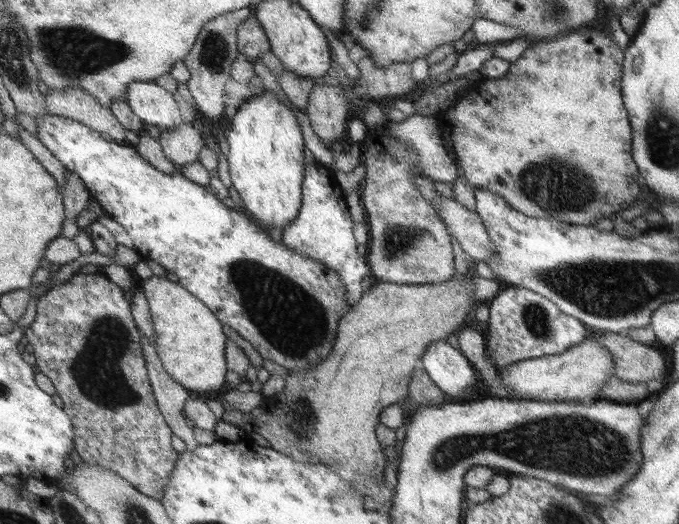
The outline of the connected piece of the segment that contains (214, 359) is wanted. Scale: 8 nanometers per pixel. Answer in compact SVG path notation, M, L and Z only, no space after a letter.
M156 275L141 282L154 324L153 344L164 371L190 393L217 393L226 384L228 372L224 360L223 321L180 282Z

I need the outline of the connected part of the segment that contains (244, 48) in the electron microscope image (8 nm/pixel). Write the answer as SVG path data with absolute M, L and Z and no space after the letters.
M252 15L238 27L238 50L248 62L262 62L264 54L271 51L269 38L260 21Z

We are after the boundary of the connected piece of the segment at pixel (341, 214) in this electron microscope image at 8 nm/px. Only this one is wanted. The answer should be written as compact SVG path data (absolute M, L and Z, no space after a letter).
M314 161L307 166L303 193L303 206L300 207L299 215L288 226L283 227L282 240L288 248L294 248L296 252L335 269L347 285L348 300L351 301L351 305L356 304L363 298L362 282L366 278L371 278L373 281L373 276L370 265L366 264L366 258L362 254L358 256L356 237L352 236L354 222L350 218L344 194L336 178Z

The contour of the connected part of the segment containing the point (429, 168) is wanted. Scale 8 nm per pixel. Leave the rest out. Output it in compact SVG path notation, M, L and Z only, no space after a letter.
M437 115L409 116L402 122L388 124L387 132L402 140L402 144L408 144L408 148L416 148L416 152L420 154L420 170L424 176L452 185L460 176L459 167L441 137Z

